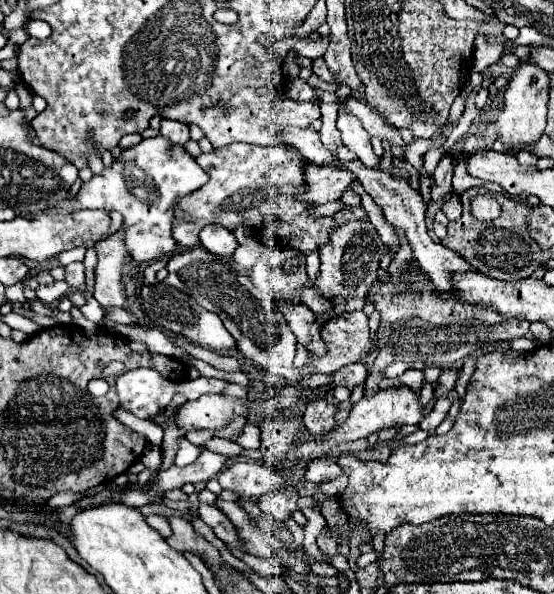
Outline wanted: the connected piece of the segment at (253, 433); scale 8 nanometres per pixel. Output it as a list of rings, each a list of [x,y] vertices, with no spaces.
[[[246,424],[242,434],[236,438],[242,448],[258,448],[260,446],[260,428],[254,424]]]

